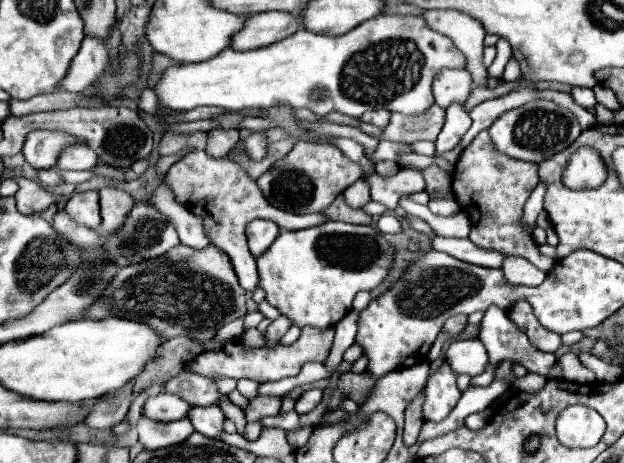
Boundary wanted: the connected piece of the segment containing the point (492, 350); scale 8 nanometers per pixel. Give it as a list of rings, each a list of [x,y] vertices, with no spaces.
[[[489,306],[489,310],[485,312],[483,322],[481,322],[479,340],[485,344],[487,354],[489,354],[489,372],[483,372],[481,376],[471,378],[471,384],[473,384],[473,386],[489,386],[491,380],[493,380],[493,370],[495,370],[495,366],[497,366],[501,360],[511,360],[511,362],[523,364],[529,372],[537,372],[537,374],[541,374],[541,376],[547,376],[547,370],[553,366],[553,360],[555,360],[555,354],[547,354],[547,352],[541,352],[541,350],[533,348],[533,346],[529,344],[529,338],[525,336],[525,332],[521,332],[521,330],[507,318],[507,312],[501,310],[499,306]]]

